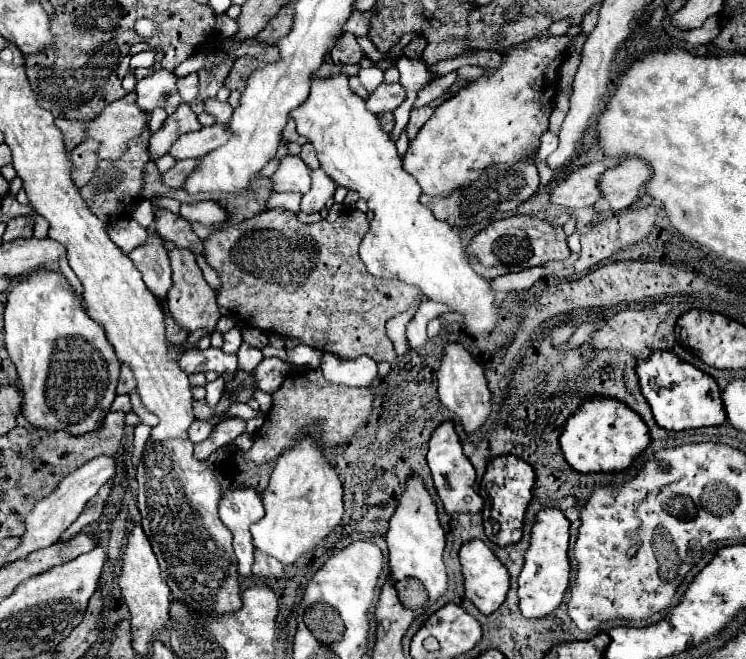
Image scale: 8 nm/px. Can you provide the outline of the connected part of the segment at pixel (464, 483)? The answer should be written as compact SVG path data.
M444 422L432 434L430 450L428 450L428 466L432 470L436 492L438 492L440 500L442 500L444 510L448 512L448 516L456 516L456 514L480 514L482 512L484 500L472 488L474 480L476 480L474 466L462 454L462 444L460 444L458 434L454 432L454 424L452 422Z

